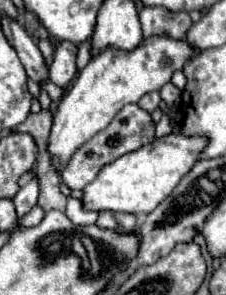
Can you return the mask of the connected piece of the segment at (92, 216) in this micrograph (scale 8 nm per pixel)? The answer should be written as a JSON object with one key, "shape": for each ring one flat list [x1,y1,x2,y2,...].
{"shape":[[69,198,65,214,75,226,89,226,89,224,95,224,97,220,97,212,85,212,77,198]]}

